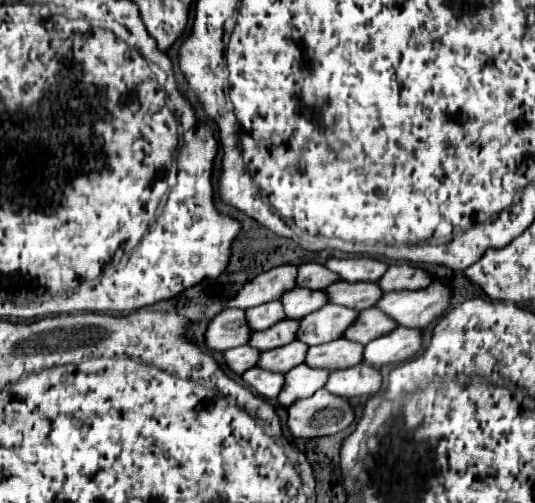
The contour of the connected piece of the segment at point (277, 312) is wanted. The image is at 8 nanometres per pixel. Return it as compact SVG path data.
M271 301L247 309L247 325L251 331L263 331L281 319L285 319L285 311L279 301Z

